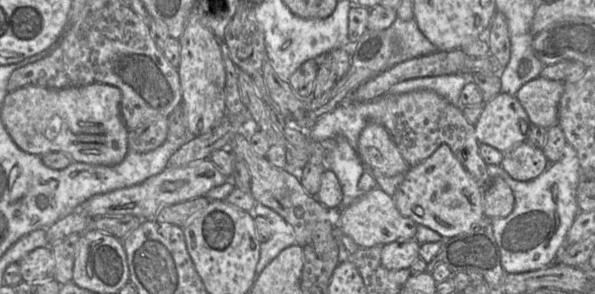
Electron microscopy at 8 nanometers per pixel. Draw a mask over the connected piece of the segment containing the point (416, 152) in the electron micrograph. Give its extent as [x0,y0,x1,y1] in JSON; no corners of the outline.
[377,90,491,188]

